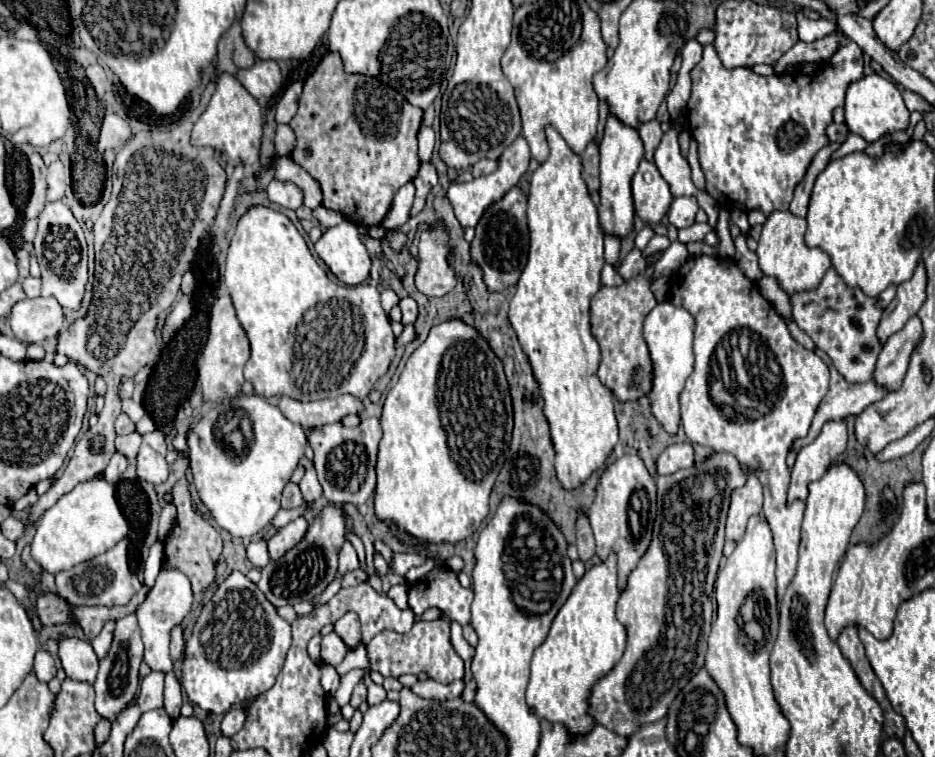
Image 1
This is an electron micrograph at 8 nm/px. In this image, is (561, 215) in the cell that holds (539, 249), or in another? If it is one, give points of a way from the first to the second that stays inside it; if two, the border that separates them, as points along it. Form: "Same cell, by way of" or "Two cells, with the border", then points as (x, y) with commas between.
Same cell, by way of (550, 247), (556, 228)

